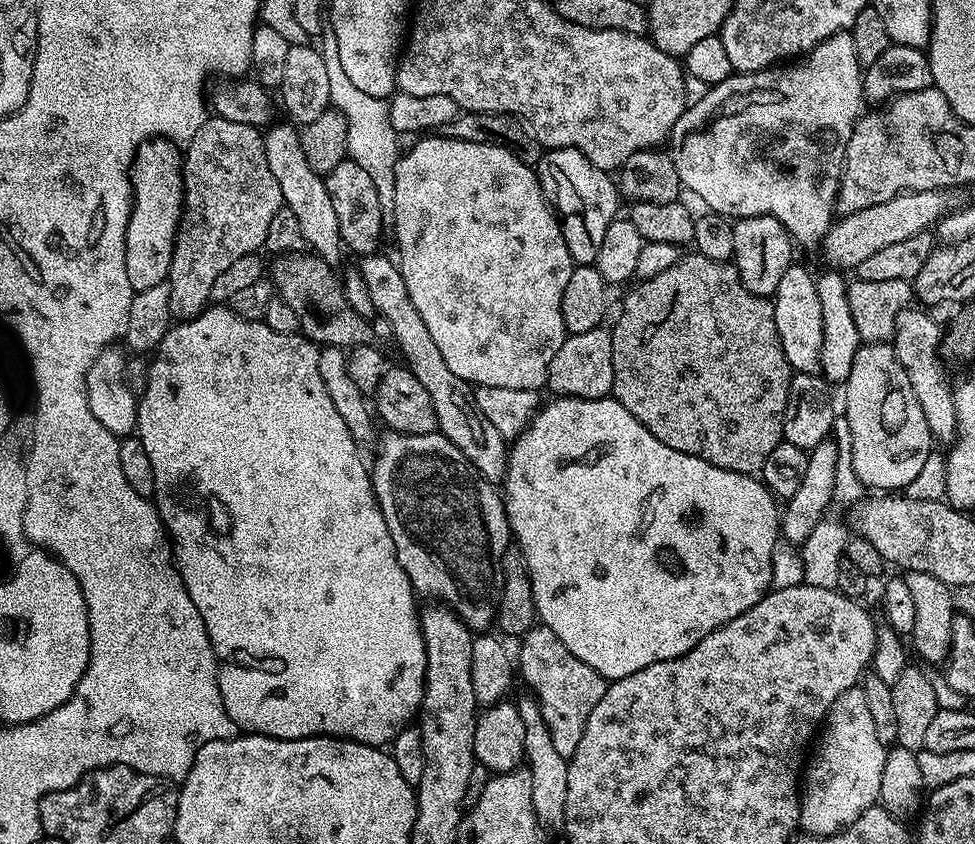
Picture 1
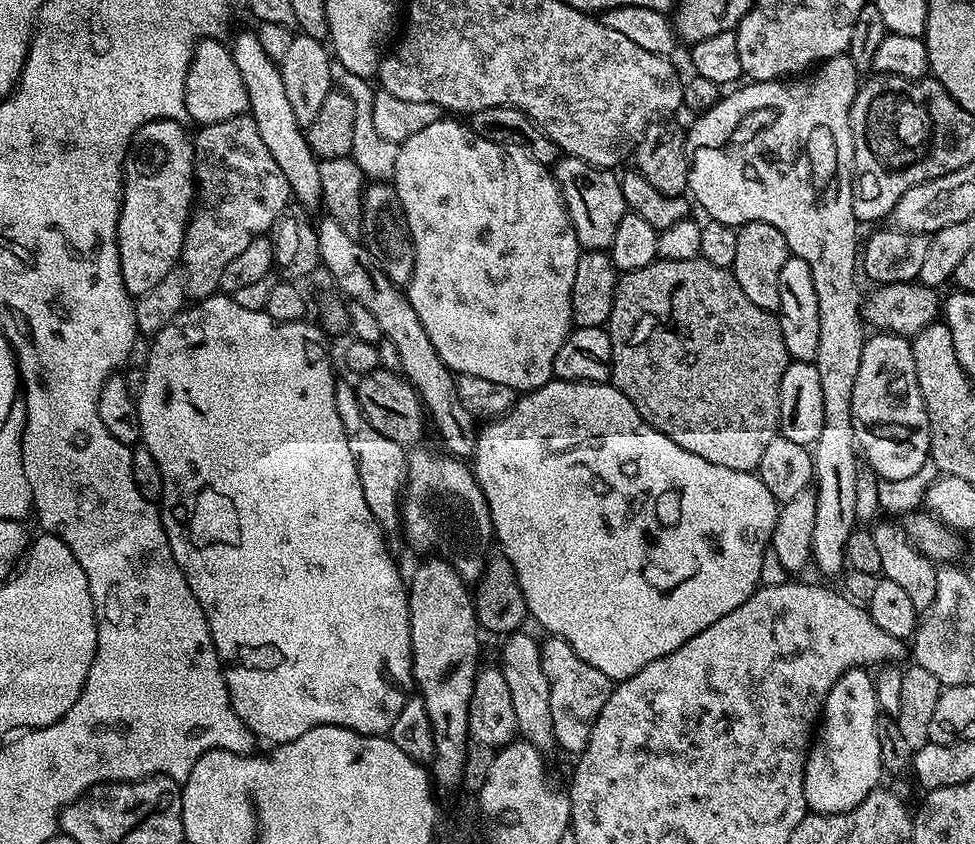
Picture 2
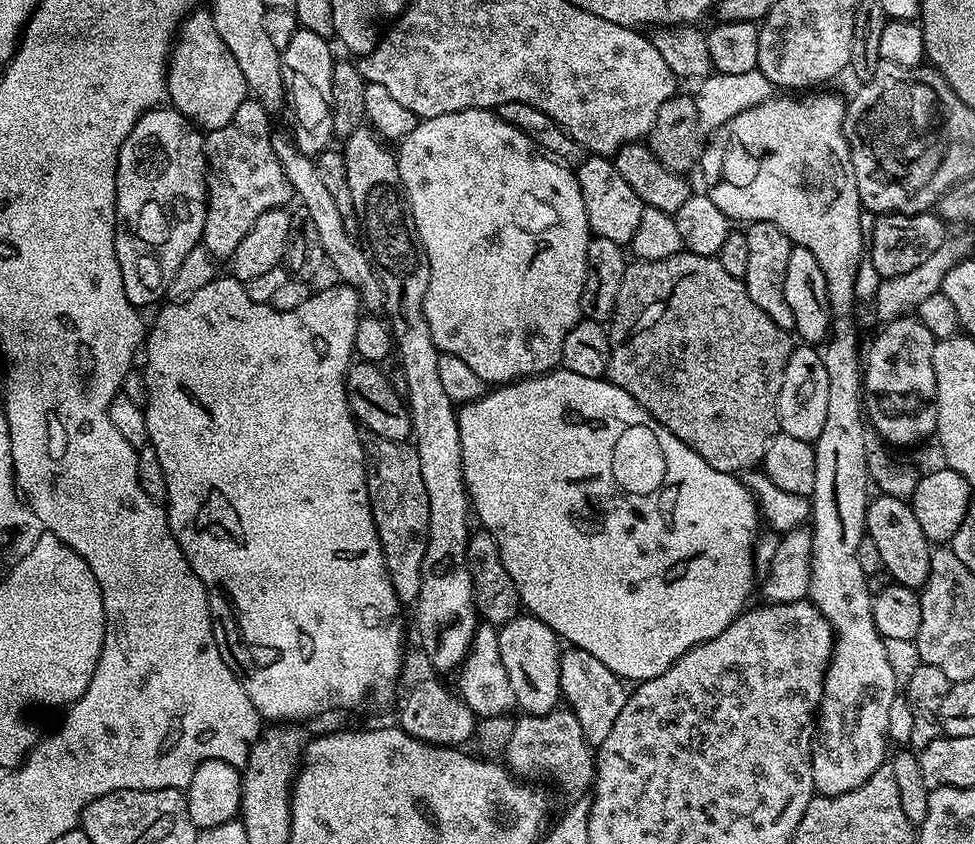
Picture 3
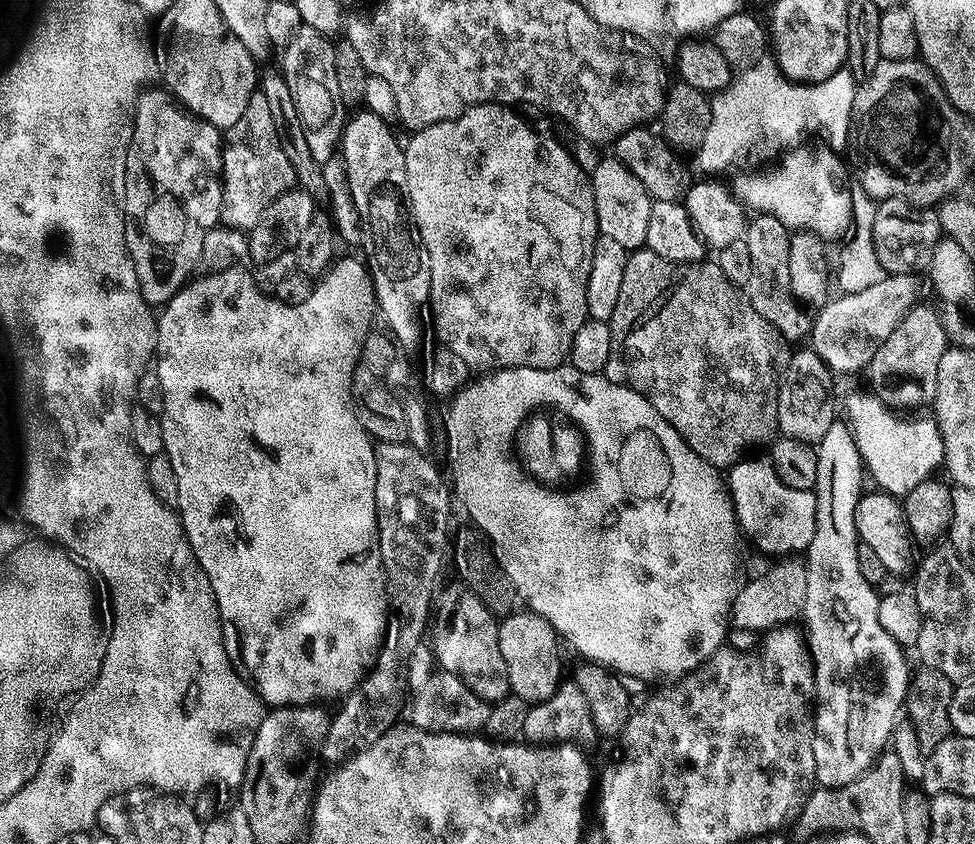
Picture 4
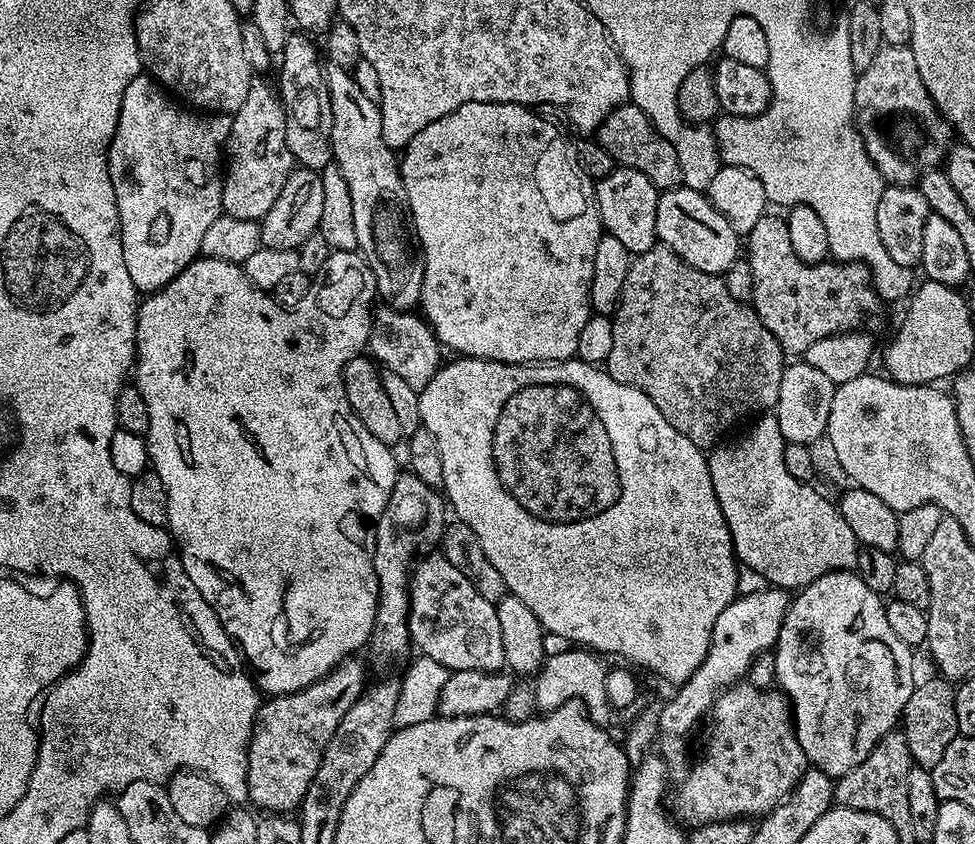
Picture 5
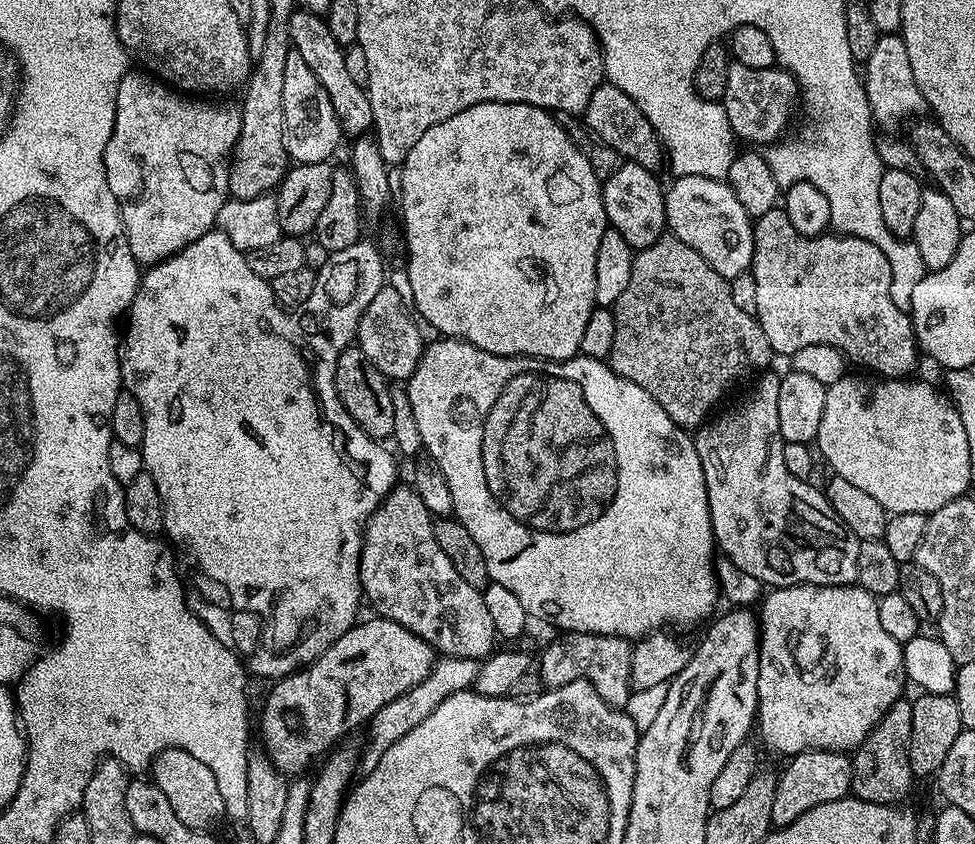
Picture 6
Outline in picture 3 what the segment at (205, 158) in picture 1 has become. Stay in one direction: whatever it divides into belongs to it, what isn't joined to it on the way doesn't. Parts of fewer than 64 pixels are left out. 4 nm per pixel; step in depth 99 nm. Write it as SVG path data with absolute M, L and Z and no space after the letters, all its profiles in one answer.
M249 98L238 106L234 118L218 130L204 136L204 157L208 159L208 209L204 219L202 246L214 258L231 257L232 252L246 238L246 234L258 222L258 218L271 208L284 208L287 200L293 199L294 193L286 178L283 166L278 162L272 145L273 129L268 129L269 109L264 108L259 100Z

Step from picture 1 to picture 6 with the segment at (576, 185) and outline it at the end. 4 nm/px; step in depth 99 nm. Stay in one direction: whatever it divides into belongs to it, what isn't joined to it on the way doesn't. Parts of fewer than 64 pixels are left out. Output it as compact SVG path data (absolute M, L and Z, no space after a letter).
M621 163L620 169L610 174L608 180L603 181L604 209L609 225L630 242L634 250L639 250L658 242L660 236L665 235L666 210L664 209L665 189L660 188L657 173L646 170L637 164Z

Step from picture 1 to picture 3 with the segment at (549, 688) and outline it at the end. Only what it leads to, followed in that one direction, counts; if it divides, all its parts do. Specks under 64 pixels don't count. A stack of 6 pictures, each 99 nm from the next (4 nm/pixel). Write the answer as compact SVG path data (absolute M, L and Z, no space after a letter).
M571 646L565 647L560 654L560 695L563 703L576 715L582 734L592 746L598 746L606 734L610 734L614 718L618 718L628 700L626 684L621 677L602 666L594 654L586 654L586 650Z

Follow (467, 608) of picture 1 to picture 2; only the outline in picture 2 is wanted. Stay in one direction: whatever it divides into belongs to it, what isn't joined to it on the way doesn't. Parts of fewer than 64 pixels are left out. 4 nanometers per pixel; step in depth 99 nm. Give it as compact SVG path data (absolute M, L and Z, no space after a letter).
M412 450L408 452L408 483L406 485L406 503L402 508L402 528L406 533L408 531L408 540L417 548L420 552L428 552L431 548L437 548L439 555L448 563L453 564L456 567L456 573L458 573L462 579L466 582L479 581L480 577L484 574L484 562L486 559L486 553L493 547L494 533L492 531L492 519L490 518L490 506L486 502L486 498L482 494L480 484L476 480L476 473L471 467L468 468L463 459L457 458L451 454L443 454L444 456L435 456L432 452L416 452L420 450Z

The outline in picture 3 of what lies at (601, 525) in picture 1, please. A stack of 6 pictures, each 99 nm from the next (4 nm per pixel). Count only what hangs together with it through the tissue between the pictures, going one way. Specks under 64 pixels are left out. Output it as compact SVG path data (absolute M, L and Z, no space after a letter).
M553 370L545 372L542 376L529 376L522 380L513 380L511 384L493 387L491 390L485 391L484 395L478 397L474 402L463 405L459 409L456 422L460 431L464 486L468 490L471 511L474 513L475 519L477 516L484 523L481 524L483 531L490 533L494 538L494 542L498 546L498 554L502 558L502 566L506 566L506 574L510 574L510 578L518 590L521 605L531 615L538 617L542 622L546 622L546 626L550 626L550 630L554 630L561 641L567 642L573 648L586 650L586 654L594 654L594 658L598 658L598 662L602 662L602 666L606 666L616 676L623 678L625 681L639 682L650 678L658 678L658 674L662 674L679 656L686 654L694 645L722 634L722 630L726 630L726 626L730 626L730 622L734 622L737 616L745 611L746 605L749 603L749 601L747 602L748 595L752 592L752 582L754 583L757 579L755 566L752 564L752 548L755 545L758 529L762 524L752 493L748 491L743 481L733 473L714 470L714 466L710 466L698 453L690 450L690 446L686 446L678 437L670 434L670 430L663 428L637 400L630 398L630 394L626 394L626 390L622 390L611 380L607 378L582 378L582 374L574 374L563 370Z

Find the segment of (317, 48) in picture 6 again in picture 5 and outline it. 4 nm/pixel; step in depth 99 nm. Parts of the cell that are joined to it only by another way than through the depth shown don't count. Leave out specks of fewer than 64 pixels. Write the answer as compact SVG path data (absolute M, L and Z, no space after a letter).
M329 63L324 70L324 81L328 84L332 111L332 159L342 170L346 186L350 186L350 202L354 202L354 230L358 230L358 251L374 274L379 299L384 300L387 307L396 308L399 312L412 312L419 305L424 285L424 252L420 248L420 239L416 237L412 207L400 173L400 160L382 138L379 103L366 98L355 75L342 66Z

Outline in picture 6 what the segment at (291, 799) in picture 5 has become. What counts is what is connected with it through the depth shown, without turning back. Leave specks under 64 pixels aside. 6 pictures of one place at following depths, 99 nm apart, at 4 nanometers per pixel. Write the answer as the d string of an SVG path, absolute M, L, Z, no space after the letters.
M371 618L372 620L361 619L352 625L350 630L346 630L346 634L342 634L342 638L338 638L338 642L334 642L328 649L311 664L291 672L289 676L281 676L275 681L276 684L272 688L272 693L264 700L264 709L260 712L260 736L264 739L262 745L263 751L276 769L284 773L285 777L292 778L297 774L305 771L311 760L319 761L329 750L335 749L341 743L340 740L347 734L351 728L367 725L374 714L378 714L378 710L382 710L382 706L386 706L386 702L394 702L394 698L398 698L402 694L406 694L406 690L410 690L414 686L418 686L418 682L422 682L422 678L426 678L426 674L430 674L434 663L434 650L422 638L418 638L418 634L414 634L410 630L406 630L406 626L402 626L393 620L385 620L383 618Z

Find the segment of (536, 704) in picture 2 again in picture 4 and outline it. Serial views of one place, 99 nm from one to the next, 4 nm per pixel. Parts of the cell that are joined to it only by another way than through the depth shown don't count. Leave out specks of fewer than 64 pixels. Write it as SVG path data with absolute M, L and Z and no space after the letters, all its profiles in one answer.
M513 610L499 621L498 646L502 650L502 662L506 662L506 678L511 695L527 701L529 705L543 702L560 686L561 641L556 632L538 614L527 610Z

